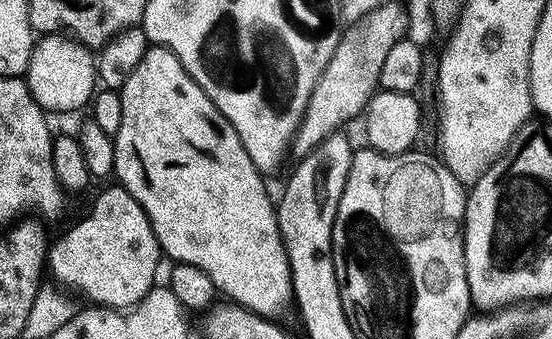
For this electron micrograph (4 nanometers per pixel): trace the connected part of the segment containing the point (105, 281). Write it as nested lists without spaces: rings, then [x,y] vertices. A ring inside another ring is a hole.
[[[121,186],[114,187],[105,189],[92,202],[91,213],[80,224],[73,225],[52,246],[51,253],[46,253],[45,264],[50,275],[52,272],[64,289],[76,288],[77,291],[83,292],[84,298],[87,299],[84,301],[100,308],[126,310],[135,307],[150,288],[156,287],[155,271],[159,268],[159,260],[161,261],[161,249],[145,210],[141,210],[141,202],[137,202],[137,198],[129,194],[129,190]]]

